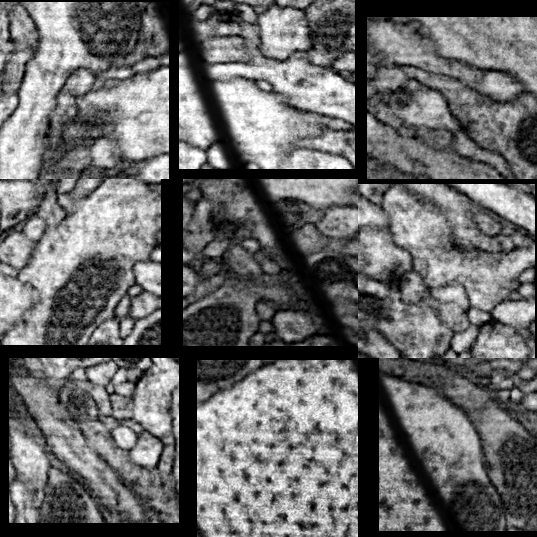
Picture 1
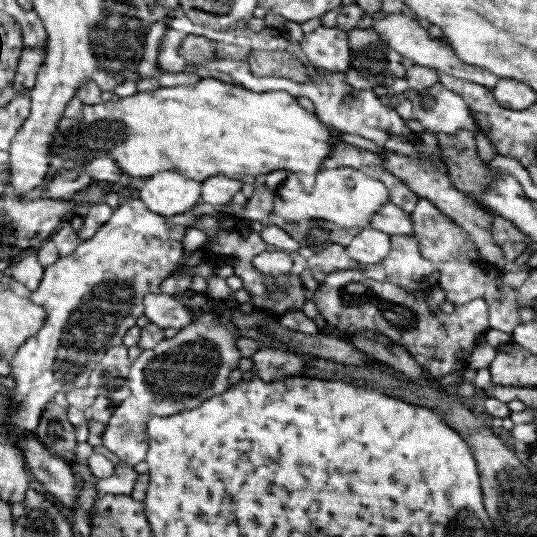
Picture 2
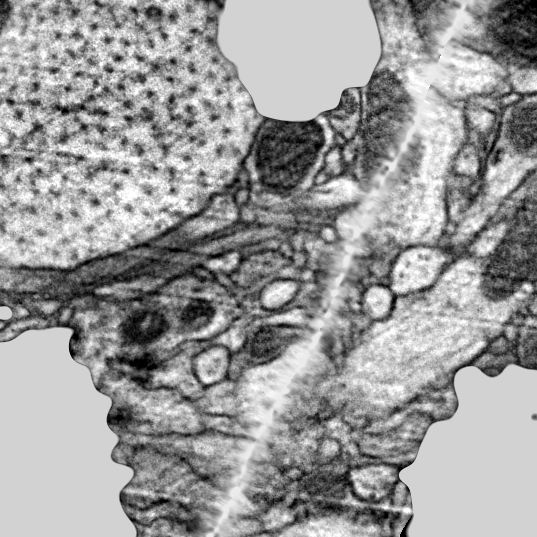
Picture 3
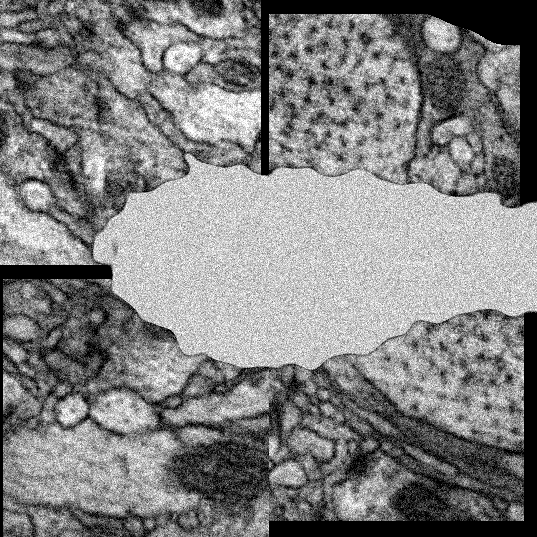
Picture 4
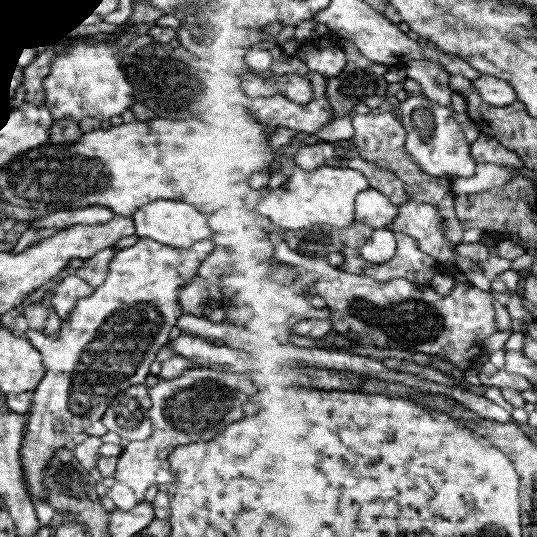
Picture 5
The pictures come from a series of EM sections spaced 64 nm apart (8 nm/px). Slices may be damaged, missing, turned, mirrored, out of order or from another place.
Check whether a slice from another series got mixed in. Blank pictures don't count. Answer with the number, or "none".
none

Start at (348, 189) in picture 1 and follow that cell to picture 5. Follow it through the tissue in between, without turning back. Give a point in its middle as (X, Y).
(327, 198)

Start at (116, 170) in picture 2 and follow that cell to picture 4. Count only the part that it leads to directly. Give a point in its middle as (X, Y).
(195, 434)

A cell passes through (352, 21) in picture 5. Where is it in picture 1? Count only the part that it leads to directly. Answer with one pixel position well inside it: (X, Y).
(409, 48)

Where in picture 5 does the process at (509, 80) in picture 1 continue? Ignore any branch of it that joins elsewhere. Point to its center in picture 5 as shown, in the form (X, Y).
(498, 93)

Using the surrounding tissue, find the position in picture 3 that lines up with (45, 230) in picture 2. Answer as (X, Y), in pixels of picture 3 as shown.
(491, 166)

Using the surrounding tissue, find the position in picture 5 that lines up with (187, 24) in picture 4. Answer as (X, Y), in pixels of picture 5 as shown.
(377, 283)

